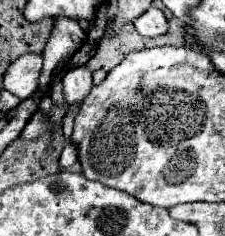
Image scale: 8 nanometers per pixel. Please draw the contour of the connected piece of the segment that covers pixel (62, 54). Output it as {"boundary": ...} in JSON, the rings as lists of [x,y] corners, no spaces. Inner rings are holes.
{"boundary":[[[54,19],[52,35],[50,35],[50,39],[48,39],[48,43],[42,51],[44,67],[42,67],[42,75],[40,75],[40,91],[48,91],[54,67],[62,59],[74,55],[84,41],[86,41],[86,33],[78,25],[78,21],[74,21],[74,19]]]}

